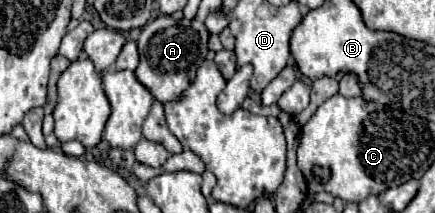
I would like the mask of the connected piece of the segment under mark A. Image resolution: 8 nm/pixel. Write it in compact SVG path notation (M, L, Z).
M158 16L142 26L138 38L138 52L140 52L140 66L136 68L136 78L154 94L154 98L162 104L176 100L186 86L190 86L198 66L206 58L206 42L208 30L198 20L174 20L170 16Z

